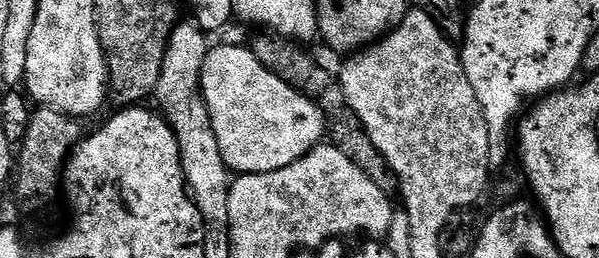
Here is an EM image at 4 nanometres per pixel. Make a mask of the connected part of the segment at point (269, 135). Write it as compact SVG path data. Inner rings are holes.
M237 44L210 47L201 75L201 93L209 107L215 138L219 140L219 154L223 154L223 162L229 167L230 173L254 176L283 170L322 143L326 135L325 115L318 110L317 103L271 74L271 70L267 70L263 62L255 58L252 47L240 48Z

